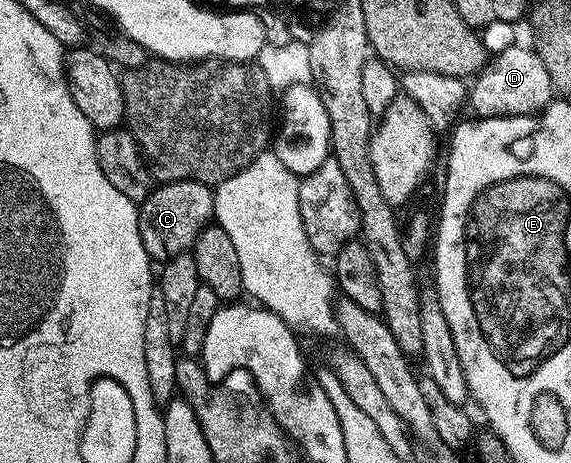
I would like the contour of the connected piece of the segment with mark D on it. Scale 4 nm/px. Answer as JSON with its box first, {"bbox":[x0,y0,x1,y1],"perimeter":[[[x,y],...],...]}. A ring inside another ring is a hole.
{"bbox":[466,43,554,118],"perimeter":[[[517,43],[495,54],[481,72],[475,75],[467,90],[466,105],[476,112],[473,114],[477,118],[527,117],[539,114],[553,101],[554,90],[546,63],[542,63],[535,48],[527,49],[523,43]]]}

